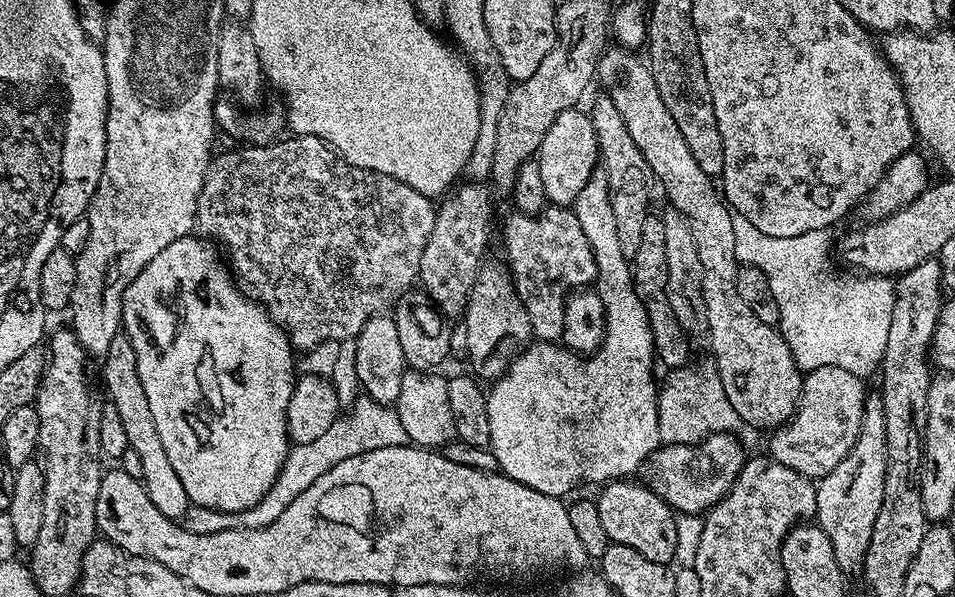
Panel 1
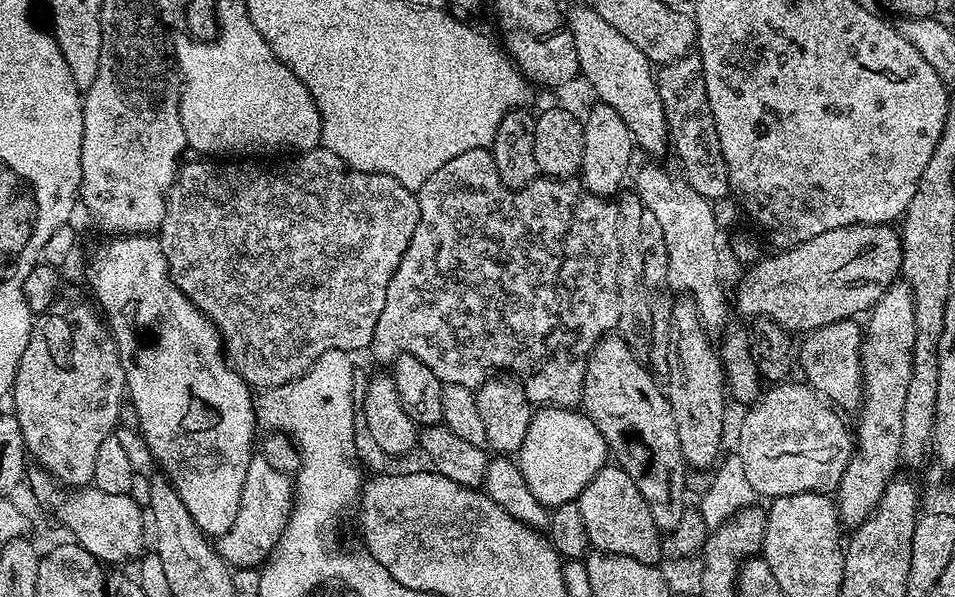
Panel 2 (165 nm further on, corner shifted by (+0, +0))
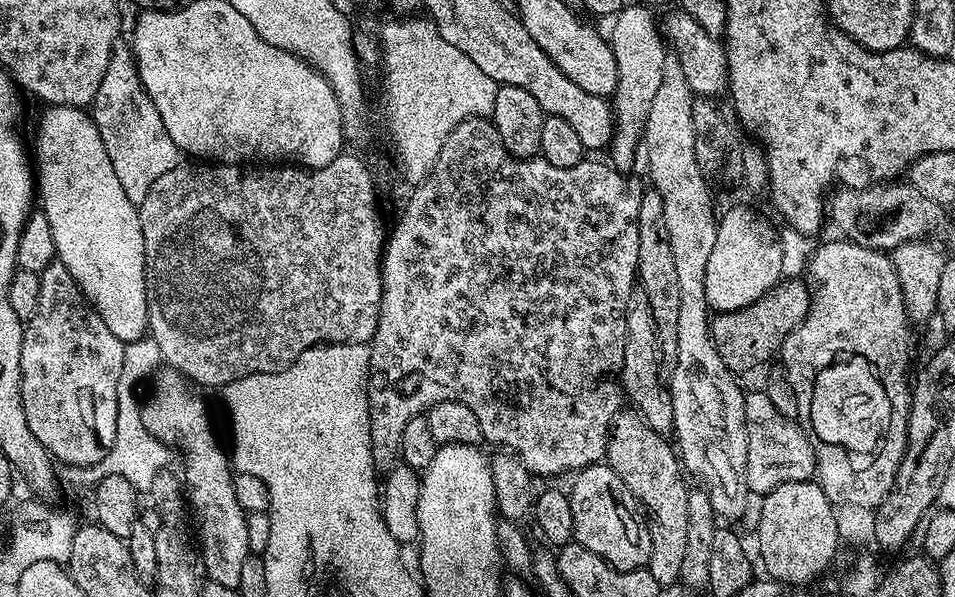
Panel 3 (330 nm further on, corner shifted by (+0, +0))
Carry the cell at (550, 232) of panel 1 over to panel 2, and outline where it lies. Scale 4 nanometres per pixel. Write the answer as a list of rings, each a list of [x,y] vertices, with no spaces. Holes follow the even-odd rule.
[[[487,148],[466,150],[466,154],[450,158],[446,166],[434,170],[434,174],[426,178],[424,185],[418,189],[418,199],[420,221],[414,230],[414,238],[410,238],[410,246],[406,246],[406,254],[402,254],[402,262],[398,262],[398,270],[394,270],[394,278],[390,278],[390,286],[386,286],[386,306],[382,306],[382,314],[378,314],[378,326],[374,326],[374,338],[370,345],[373,358],[388,366],[397,356],[408,352],[420,362],[426,362],[426,366],[430,366],[430,370],[434,370],[444,384],[466,386],[473,390],[489,379],[490,374],[503,370],[523,384],[528,401],[533,406],[576,408],[584,394],[586,362],[596,343],[609,335],[618,322],[620,215],[616,204],[611,199],[594,195],[576,178],[538,178],[525,188],[508,188],[502,178],[498,178],[494,158]]]

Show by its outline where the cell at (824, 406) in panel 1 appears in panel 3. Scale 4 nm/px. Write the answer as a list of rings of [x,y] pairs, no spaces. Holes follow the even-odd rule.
[[[763,390],[749,391],[744,397],[748,453],[746,454],[746,482],[749,492],[767,494],[786,482],[812,480],[816,472],[817,445],[808,438],[807,431],[796,420],[786,418],[774,410],[774,402]]]

